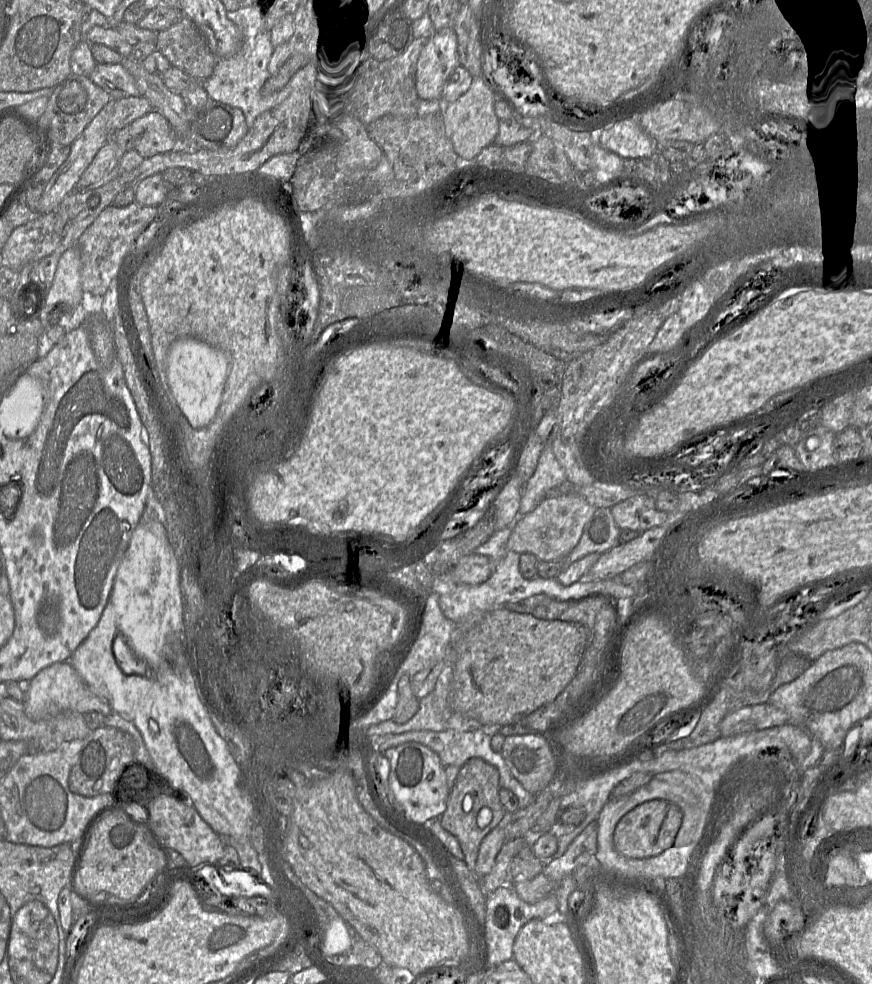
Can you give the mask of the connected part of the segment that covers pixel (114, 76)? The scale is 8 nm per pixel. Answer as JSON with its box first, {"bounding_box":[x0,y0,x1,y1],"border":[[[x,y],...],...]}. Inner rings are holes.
{"bounding_box":[89,64,140,99],"border":[[[97,64],[90,74],[89,78],[99,87],[101,87],[104,91],[106,91],[111,99],[122,99],[132,96],[140,95],[140,92],[136,88],[135,81],[131,74],[119,64]]]}

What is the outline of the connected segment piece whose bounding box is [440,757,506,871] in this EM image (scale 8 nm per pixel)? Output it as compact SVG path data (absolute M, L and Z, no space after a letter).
M472 757L460 767L447 799L446 810L440 817L442 827L458 839L464 861L471 871L475 871L481 841L506 814L499 799L499 789L497 768L480 757Z

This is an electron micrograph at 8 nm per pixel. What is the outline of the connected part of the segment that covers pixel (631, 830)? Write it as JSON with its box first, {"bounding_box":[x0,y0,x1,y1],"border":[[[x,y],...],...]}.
{"bounding_box":[613,799,682,858],"border":[[[653,799],[643,802],[627,812],[616,824],[613,834],[615,849],[628,858],[656,856],[673,846],[682,817],[681,809],[667,800]]]}

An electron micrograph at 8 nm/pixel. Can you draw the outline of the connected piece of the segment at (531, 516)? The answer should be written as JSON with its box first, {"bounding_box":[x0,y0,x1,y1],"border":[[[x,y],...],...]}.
{"bounding_box":[507,493,596,561],"border":[[[549,493],[533,511],[514,522],[507,549],[519,554],[531,553],[539,561],[561,561],[577,545],[596,509],[577,493]]]}

